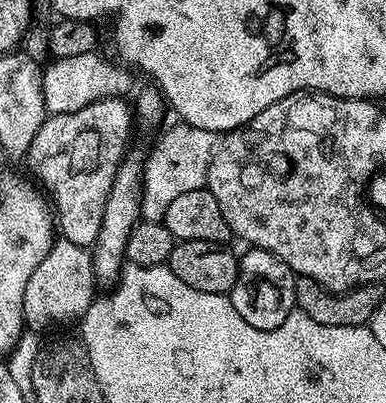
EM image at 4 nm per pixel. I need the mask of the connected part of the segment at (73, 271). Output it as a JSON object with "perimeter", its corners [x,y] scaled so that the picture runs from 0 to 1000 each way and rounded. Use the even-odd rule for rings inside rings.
{"perimeter":[[[163,588],[142,596],[130,628],[98,658],[67,712],[67,737],[60,742],[65,804],[80,819],[114,821],[210,799],[249,747],[249,710],[254,695],[241,667],[236,625]]]}

